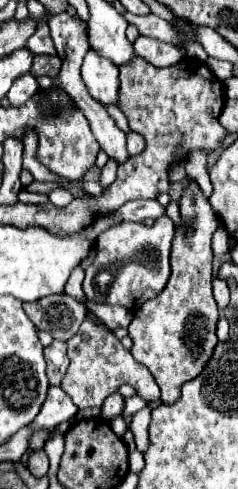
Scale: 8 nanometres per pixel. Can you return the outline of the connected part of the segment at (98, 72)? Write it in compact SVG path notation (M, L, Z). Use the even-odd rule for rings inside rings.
M90 49L82 63L82 79L88 87L88 93L100 103L116 103L118 97L118 67L112 61L100 57Z

